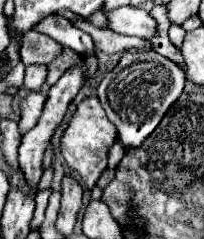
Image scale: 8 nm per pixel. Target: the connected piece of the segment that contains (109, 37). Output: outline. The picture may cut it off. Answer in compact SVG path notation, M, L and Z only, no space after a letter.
M75 17L75 19L71 19L71 23L75 27L79 27L81 31L89 33L93 37L95 49L99 49L103 53L121 53L121 51L127 51L127 49L149 49L149 43L145 39L113 33L111 29L103 29L103 27L93 25L85 17Z

